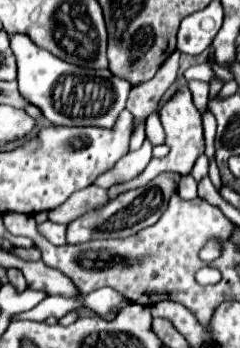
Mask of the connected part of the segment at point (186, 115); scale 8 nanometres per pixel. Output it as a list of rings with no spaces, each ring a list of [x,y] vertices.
[[[186,85],[180,87],[180,89],[164,103],[164,107],[160,109],[160,121],[162,121],[162,127],[164,127],[164,131],[166,131],[166,145],[170,147],[170,153],[168,153],[164,159],[152,159],[152,161],[148,163],[148,167],[146,167],[136,179],[112,186],[108,190],[110,201],[128,190],[138,188],[140,185],[146,185],[150,179],[154,179],[156,175],[166,173],[166,171],[172,171],[172,173],[178,173],[178,175],[188,175],[188,173],[192,171],[194,161],[198,159],[198,155],[204,153],[202,115],[200,115],[198,109],[194,107],[190,89],[188,89]]]

